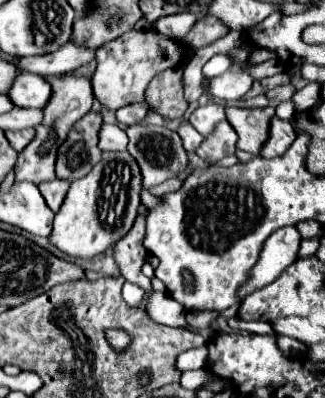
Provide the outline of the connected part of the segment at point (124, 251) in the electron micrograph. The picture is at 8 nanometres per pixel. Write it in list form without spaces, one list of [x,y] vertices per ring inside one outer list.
[[[147,212],[137,216],[137,222],[133,224],[133,230],[123,238],[121,244],[117,244],[115,250],[115,260],[119,264],[119,270],[123,274],[125,280],[139,284],[145,292],[151,290],[151,280],[147,276],[143,276],[141,266],[145,260],[145,246],[143,246],[143,236],[145,236],[145,218]]]

